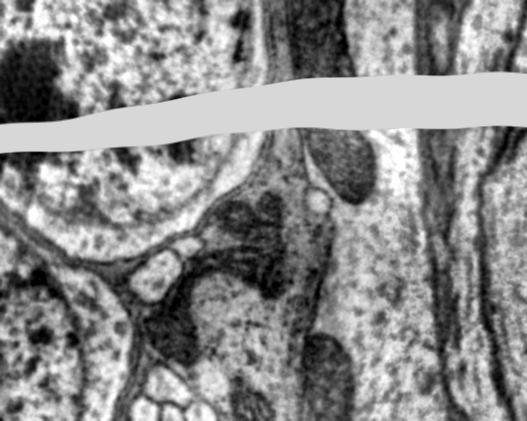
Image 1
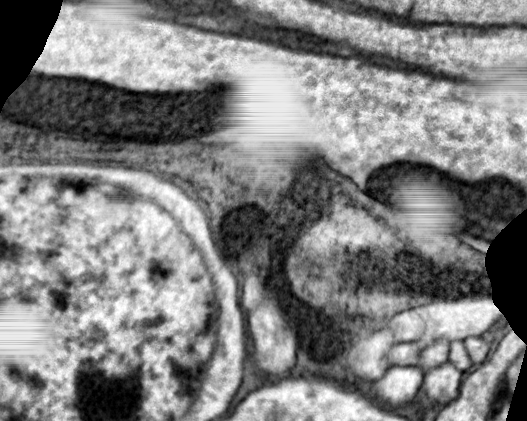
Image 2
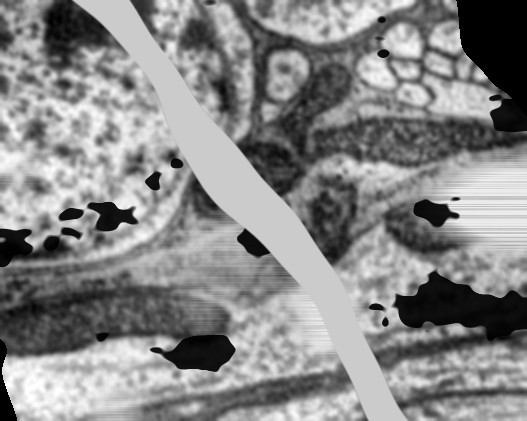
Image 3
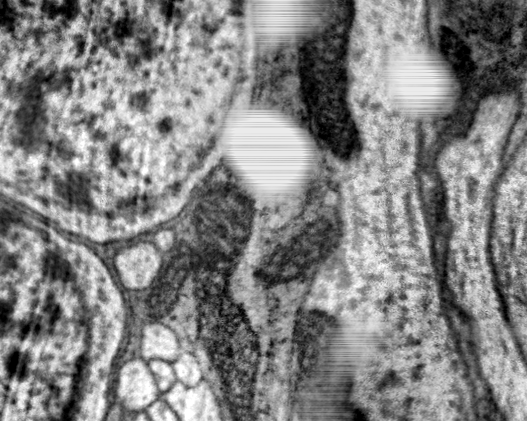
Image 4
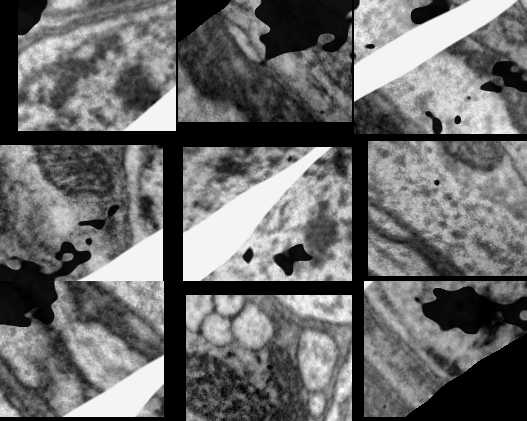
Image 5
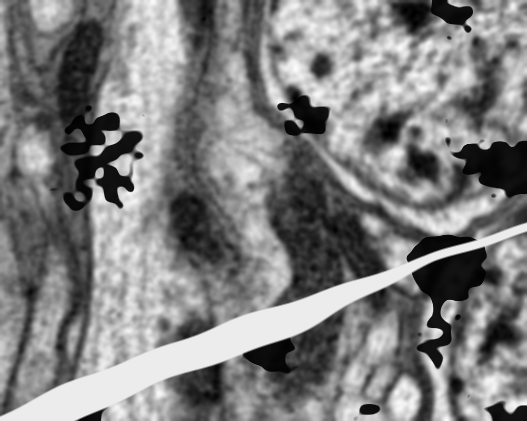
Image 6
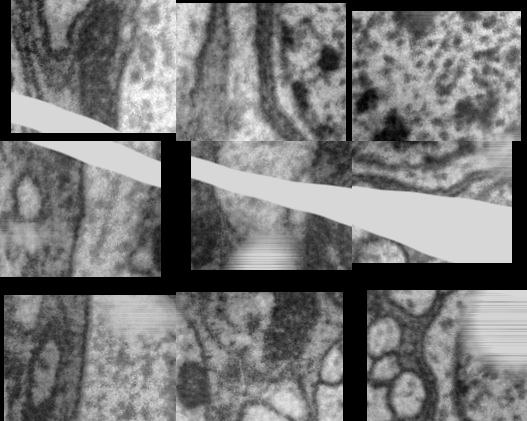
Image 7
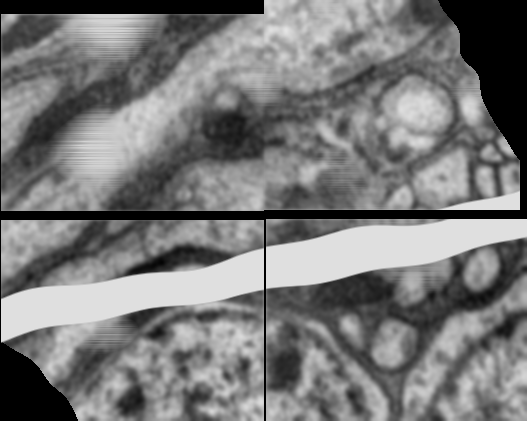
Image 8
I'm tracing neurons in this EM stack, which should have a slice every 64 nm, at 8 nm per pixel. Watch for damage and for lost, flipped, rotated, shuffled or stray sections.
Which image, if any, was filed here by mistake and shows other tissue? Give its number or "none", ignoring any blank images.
none

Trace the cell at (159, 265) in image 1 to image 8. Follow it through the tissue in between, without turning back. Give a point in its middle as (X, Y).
(395, 342)

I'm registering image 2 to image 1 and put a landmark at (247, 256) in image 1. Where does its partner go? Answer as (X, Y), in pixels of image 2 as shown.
(281, 225)

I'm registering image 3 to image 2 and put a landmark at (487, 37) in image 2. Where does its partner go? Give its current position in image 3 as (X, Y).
(506, 379)

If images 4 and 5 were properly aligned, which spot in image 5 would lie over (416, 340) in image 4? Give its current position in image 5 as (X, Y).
(416, 197)

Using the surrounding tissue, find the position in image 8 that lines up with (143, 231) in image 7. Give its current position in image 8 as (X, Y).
(201, 118)

